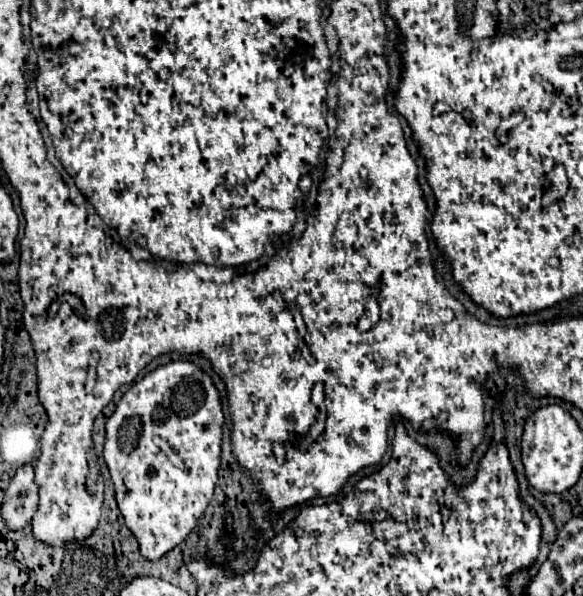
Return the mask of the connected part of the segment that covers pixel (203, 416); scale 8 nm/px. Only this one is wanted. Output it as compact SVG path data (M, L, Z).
M171 361L147 373L121 397L115 413L107 419L103 459L111 473L119 511L125 519L125 525L139 541L139 553L145 559L161 559L193 531L199 517L205 513L217 483L221 459L221 425L223 411L219 393L211 377L189 361Z

